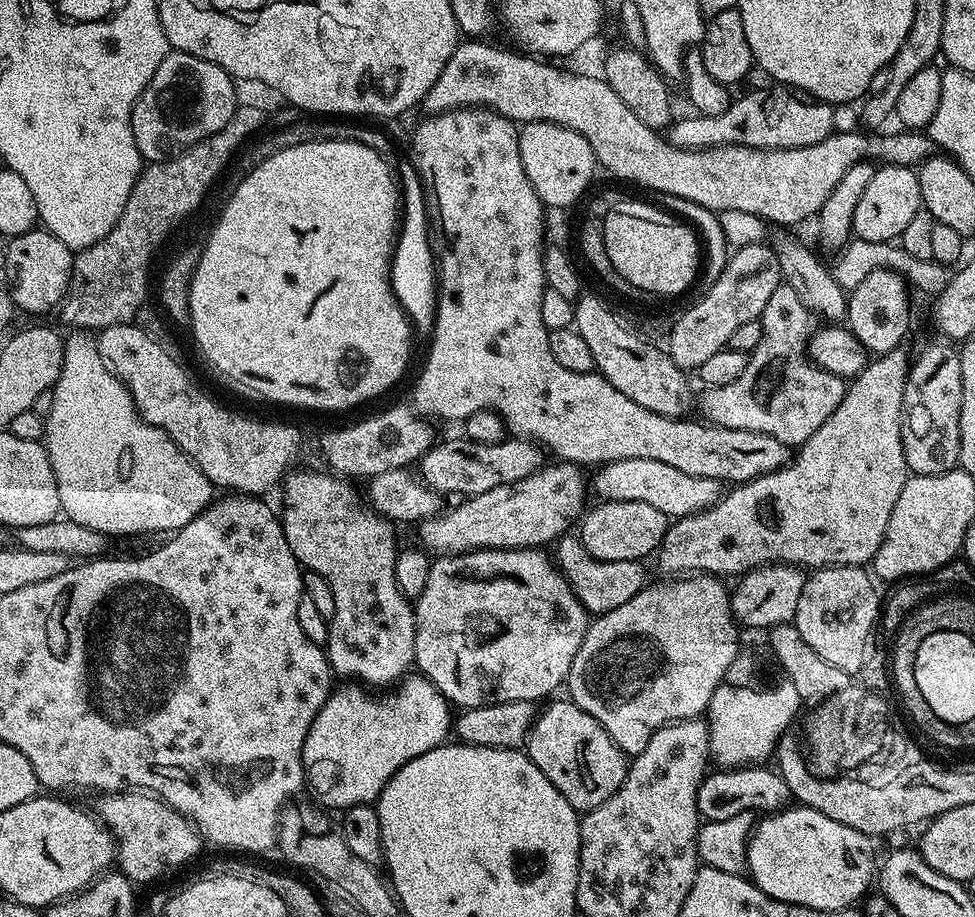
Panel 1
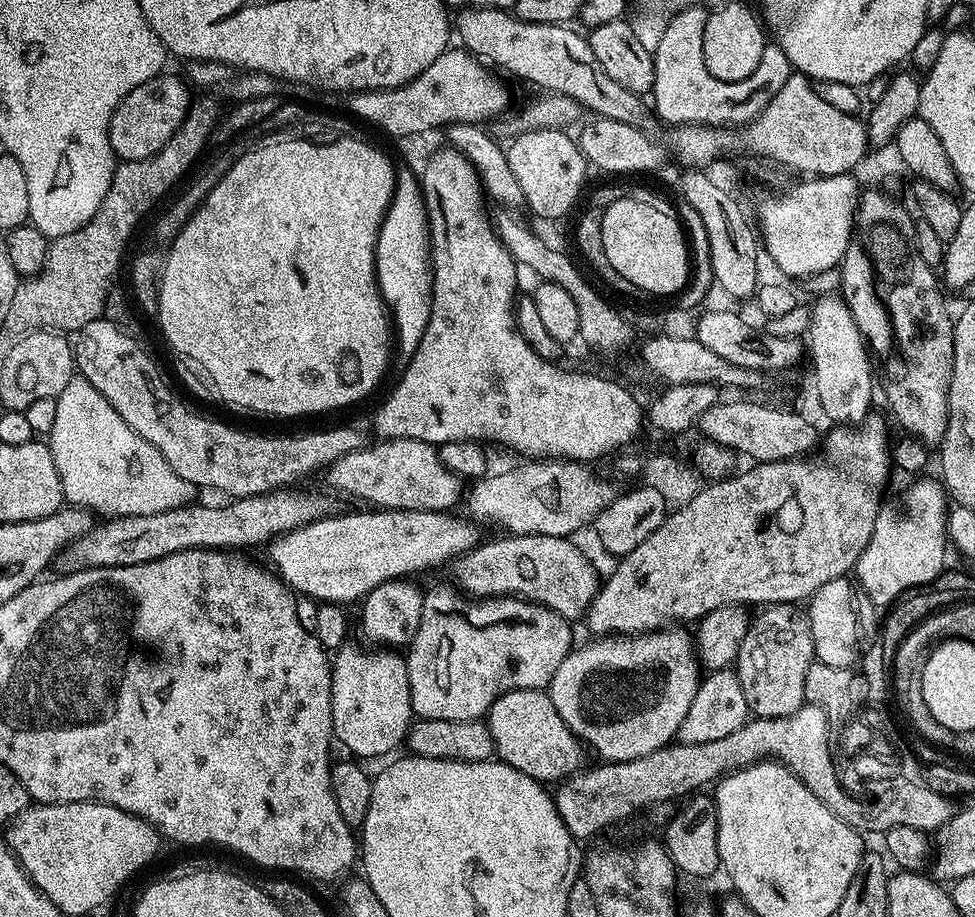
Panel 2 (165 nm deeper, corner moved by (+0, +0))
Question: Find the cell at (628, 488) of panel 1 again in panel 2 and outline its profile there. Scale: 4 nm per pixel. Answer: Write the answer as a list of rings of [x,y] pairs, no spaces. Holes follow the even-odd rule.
[[[528,460],[522,462],[520,466],[510,468],[504,472],[498,474],[494,472],[477,479],[471,485],[473,488],[469,496],[467,493],[464,504],[468,506],[471,519],[479,523],[490,522],[496,524],[511,535],[548,536],[567,539],[584,528],[591,527],[595,523],[598,514],[616,497],[616,490],[613,490],[608,483],[586,468],[589,467],[579,461]]]

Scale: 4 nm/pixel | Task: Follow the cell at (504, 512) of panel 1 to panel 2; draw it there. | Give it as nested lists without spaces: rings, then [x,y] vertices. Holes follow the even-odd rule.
[[[360,510],[345,516],[333,514],[324,520],[302,526],[298,530],[277,536],[267,549],[271,567],[277,576],[300,596],[311,596],[317,602],[349,606],[363,601],[382,582],[411,577],[411,572],[424,572],[427,568],[451,565],[457,558],[472,551],[481,543],[482,536],[475,523],[458,520],[447,512],[393,512],[391,510]]]

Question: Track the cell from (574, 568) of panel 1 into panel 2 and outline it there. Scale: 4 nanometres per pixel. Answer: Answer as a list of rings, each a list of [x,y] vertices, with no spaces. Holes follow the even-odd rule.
[[[511,534],[501,535],[501,540],[481,542],[472,551],[459,557],[455,561],[455,583],[469,597],[472,598],[495,598],[497,596],[515,596],[531,600],[533,604],[544,604],[552,608],[557,614],[569,622],[583,617],[592,605],[592,600],[600,591],[601,577],[596,572],[591,562],[584,556],[584,550],[571,539],[548,536],[517,536]]]

